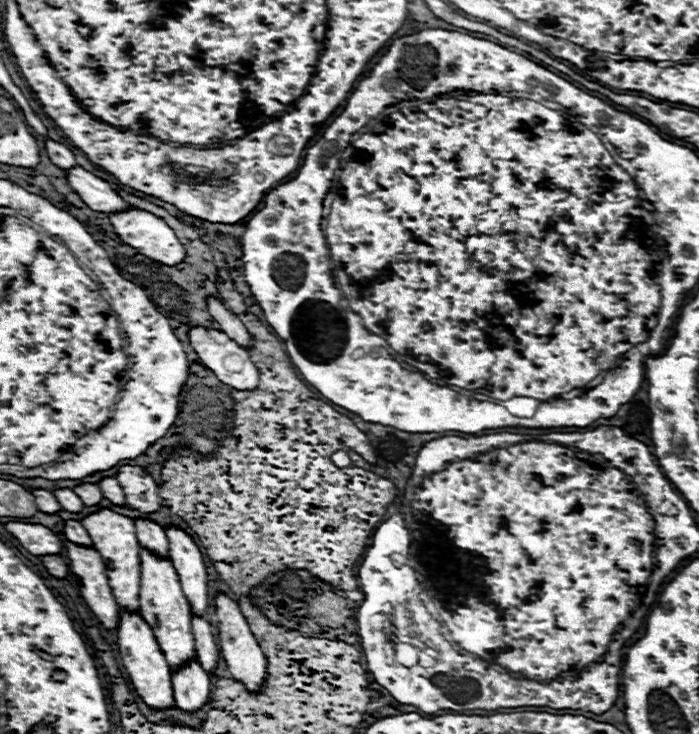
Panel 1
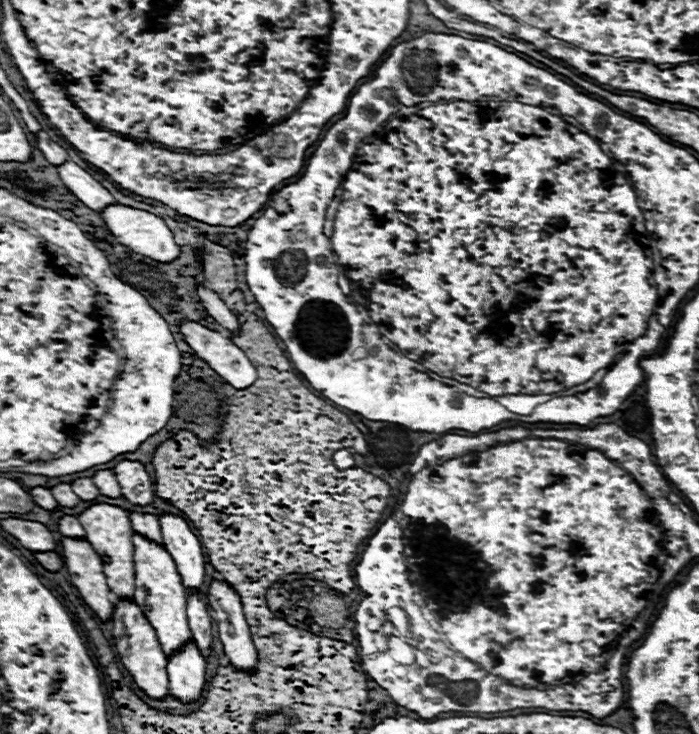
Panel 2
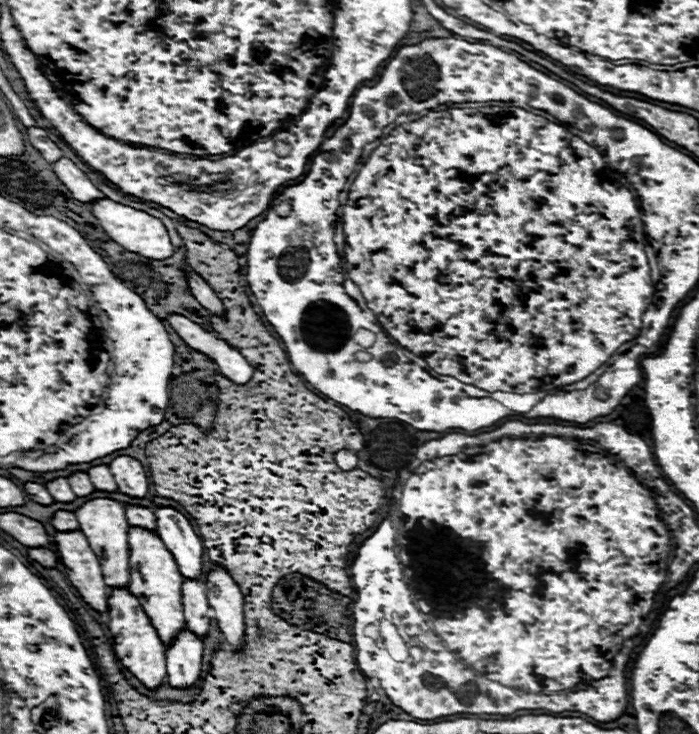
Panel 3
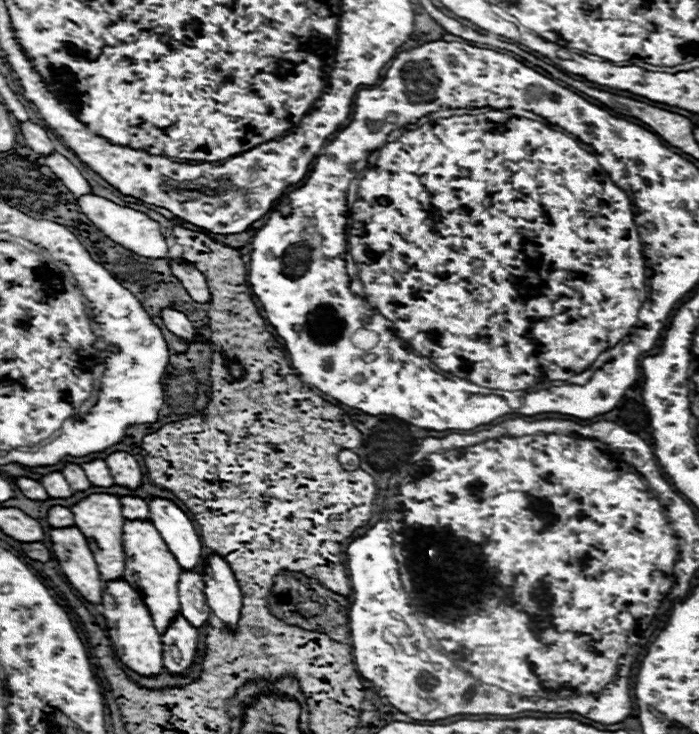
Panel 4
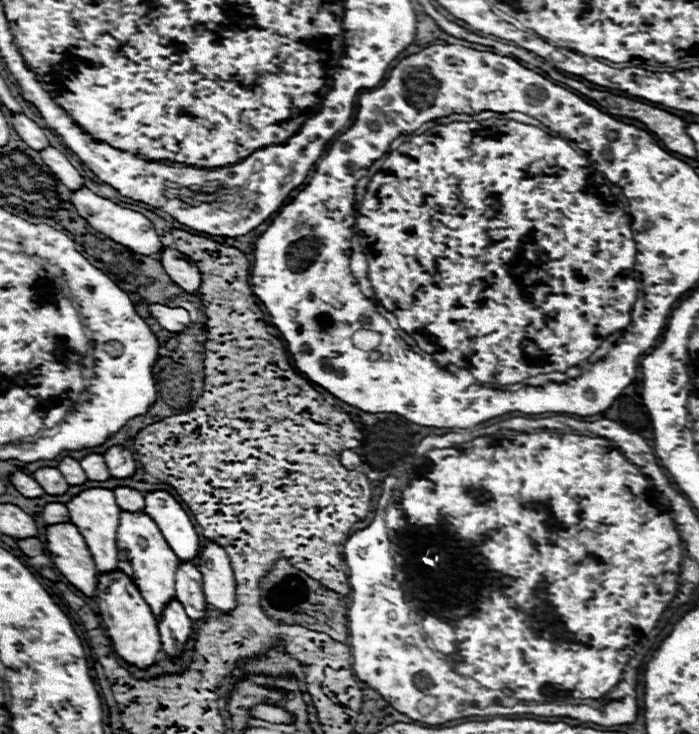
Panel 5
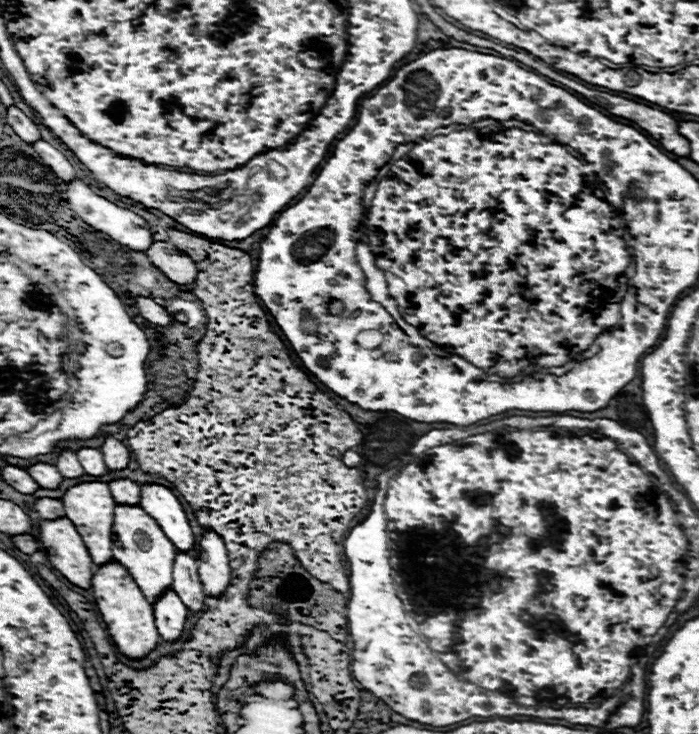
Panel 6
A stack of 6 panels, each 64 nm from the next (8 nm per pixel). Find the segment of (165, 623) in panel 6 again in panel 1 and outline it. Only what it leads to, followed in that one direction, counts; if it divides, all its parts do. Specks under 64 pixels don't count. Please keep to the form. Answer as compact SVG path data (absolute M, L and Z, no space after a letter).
M192 658L186 666L172 670L172 682L174 682L174 702L178 708L200 710L206 704L212 682L208 674L202 670L198 658Z

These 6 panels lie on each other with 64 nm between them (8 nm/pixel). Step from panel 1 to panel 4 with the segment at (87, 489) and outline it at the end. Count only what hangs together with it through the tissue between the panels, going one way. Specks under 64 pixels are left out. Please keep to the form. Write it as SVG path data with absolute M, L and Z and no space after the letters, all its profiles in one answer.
M66 462L64 468L62 468L62 474L64 474L64 478L68 480L68 484L70 484L72 490L86 490L86 488L90 486L84 470L82 470L78 464Z

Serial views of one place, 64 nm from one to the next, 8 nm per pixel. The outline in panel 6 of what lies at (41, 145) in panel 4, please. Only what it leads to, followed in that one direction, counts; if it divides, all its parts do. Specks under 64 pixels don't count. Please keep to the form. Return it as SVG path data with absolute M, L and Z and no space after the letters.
M8 106L6 108L6 124L12 126L12 130L20 136L26 138L26 142L36 142L40 138L40 132L36 128L36 124L16 106Z

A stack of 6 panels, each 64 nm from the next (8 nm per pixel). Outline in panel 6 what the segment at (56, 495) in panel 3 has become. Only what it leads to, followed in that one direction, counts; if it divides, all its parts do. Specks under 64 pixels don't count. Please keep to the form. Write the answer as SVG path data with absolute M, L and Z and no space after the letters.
M36 462L32 466L26 466L26 470L42 488L56 488L62 482L62 476L60 476L58 468L52 466L52 464Z

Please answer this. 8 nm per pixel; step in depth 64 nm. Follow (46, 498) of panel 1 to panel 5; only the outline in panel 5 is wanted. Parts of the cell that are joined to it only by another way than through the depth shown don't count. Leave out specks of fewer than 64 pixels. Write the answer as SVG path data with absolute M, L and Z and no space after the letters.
M20 470L12 472L12 474L8 476L8 480L10 480L10 484L12 484L22 496L26 496L26 498L38 498L38 496L44 494L42 486L40 486L32 476L28 476L28 474L20 472Z

